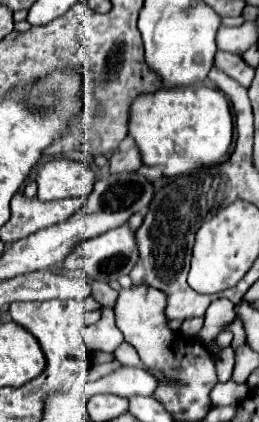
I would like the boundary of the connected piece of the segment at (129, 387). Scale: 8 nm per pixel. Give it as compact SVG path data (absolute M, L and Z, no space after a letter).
M120 366L102 380L88 384L88 396L94 394L116 394L122 398L152 396L156 392L156 386L158 380L150 372L132 366Z

